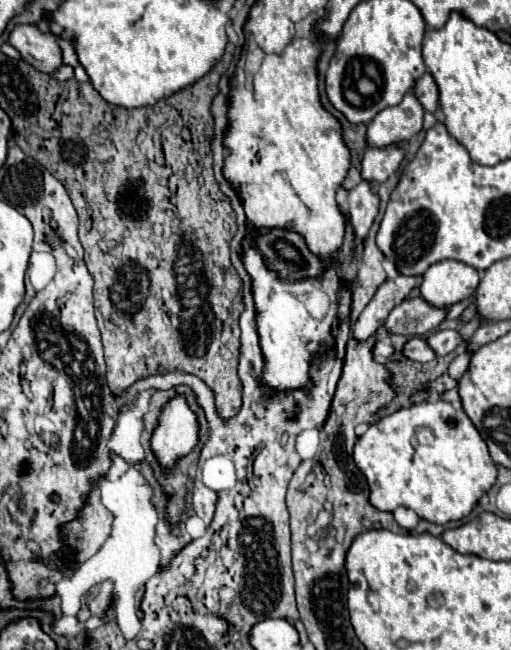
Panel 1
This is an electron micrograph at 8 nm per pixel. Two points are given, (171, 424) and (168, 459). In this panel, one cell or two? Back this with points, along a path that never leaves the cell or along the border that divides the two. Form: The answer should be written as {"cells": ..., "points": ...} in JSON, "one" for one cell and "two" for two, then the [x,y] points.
{"cells":"one","points":[[171,442]]}

